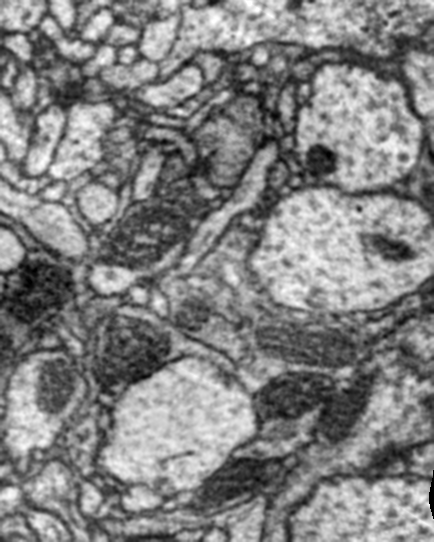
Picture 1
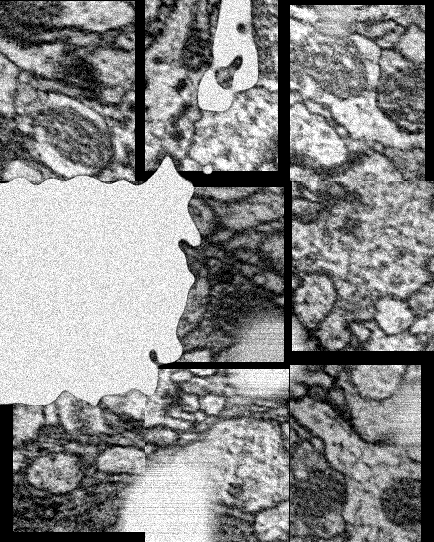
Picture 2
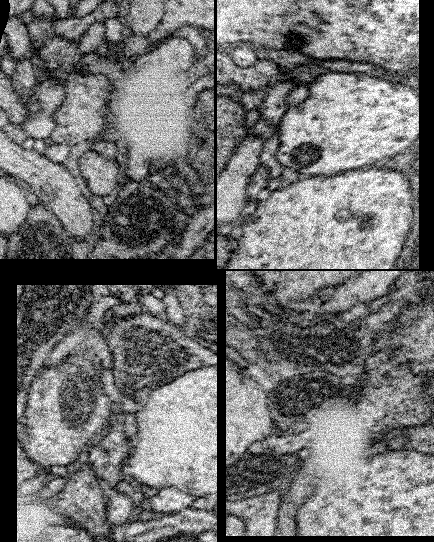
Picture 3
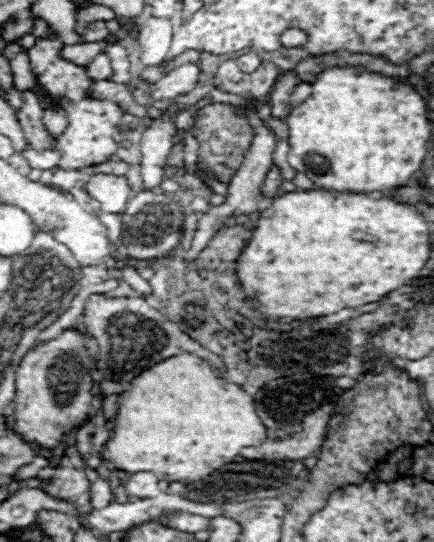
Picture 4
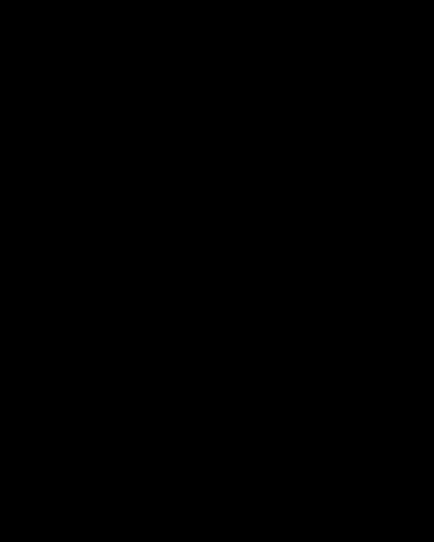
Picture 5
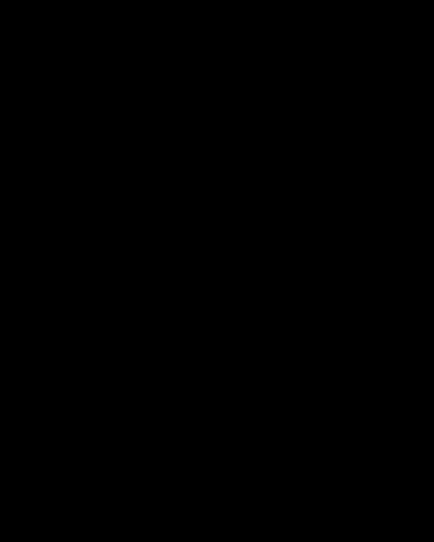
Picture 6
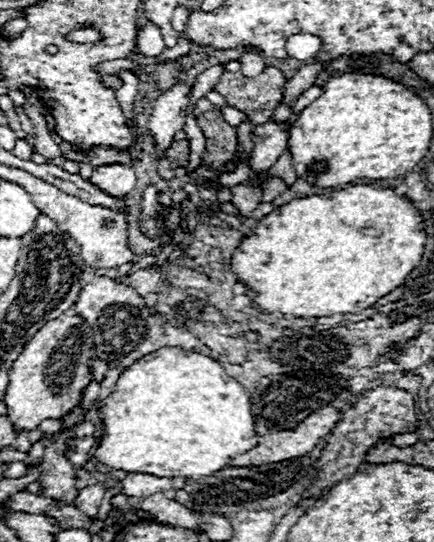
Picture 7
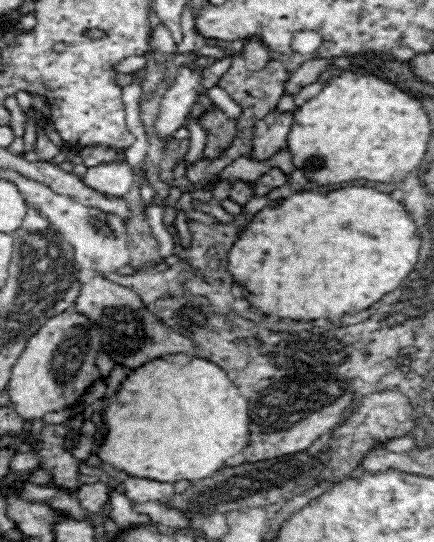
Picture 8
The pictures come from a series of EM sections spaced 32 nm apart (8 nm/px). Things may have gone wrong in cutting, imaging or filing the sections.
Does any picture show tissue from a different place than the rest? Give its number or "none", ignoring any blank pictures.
2

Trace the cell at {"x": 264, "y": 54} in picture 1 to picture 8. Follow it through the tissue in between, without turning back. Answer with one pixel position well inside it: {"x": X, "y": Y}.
{"x": 255, "y": 52}

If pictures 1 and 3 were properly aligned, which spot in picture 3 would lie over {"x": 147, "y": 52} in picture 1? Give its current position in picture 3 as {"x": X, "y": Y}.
{"x": 133, "y": 24}

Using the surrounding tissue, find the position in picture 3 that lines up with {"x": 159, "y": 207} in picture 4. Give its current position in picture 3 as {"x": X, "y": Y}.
{"x": 146, "y": 202}

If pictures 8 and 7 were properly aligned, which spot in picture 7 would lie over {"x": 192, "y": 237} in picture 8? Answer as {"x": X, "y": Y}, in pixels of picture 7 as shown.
{"x": 194, "y": 235}

